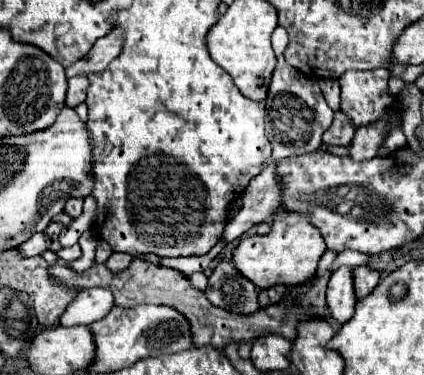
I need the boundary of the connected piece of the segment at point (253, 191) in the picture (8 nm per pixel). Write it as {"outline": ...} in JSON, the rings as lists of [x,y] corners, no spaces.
{"outline":[[[274,164],[252,178],[250,186],[242,194],[242,200],[244,208],[224,228],[224,244],[244,236],[252,226],[260,222],[272,222],[272,216],[280,206],[280,188],[274,176]]]}

